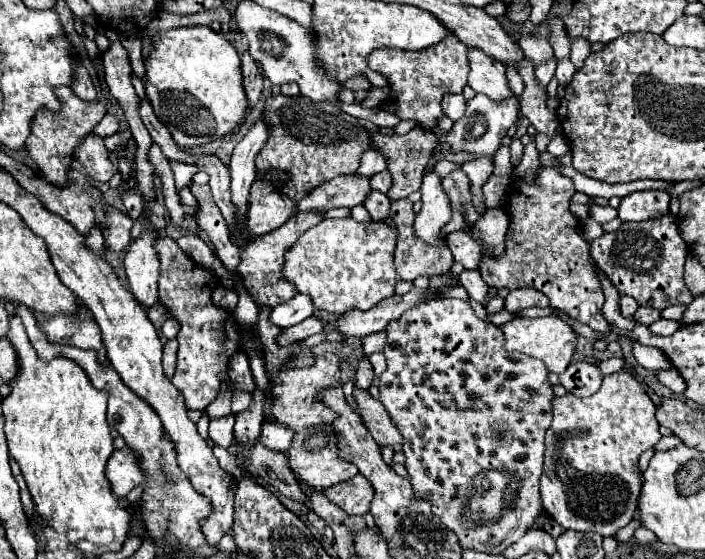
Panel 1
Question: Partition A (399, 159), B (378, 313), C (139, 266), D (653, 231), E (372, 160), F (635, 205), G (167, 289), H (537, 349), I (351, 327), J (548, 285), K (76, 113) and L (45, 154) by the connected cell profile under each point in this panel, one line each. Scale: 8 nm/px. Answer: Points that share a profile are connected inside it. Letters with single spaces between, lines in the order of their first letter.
A
B I
C
D
E
F
G
H
J
K L

